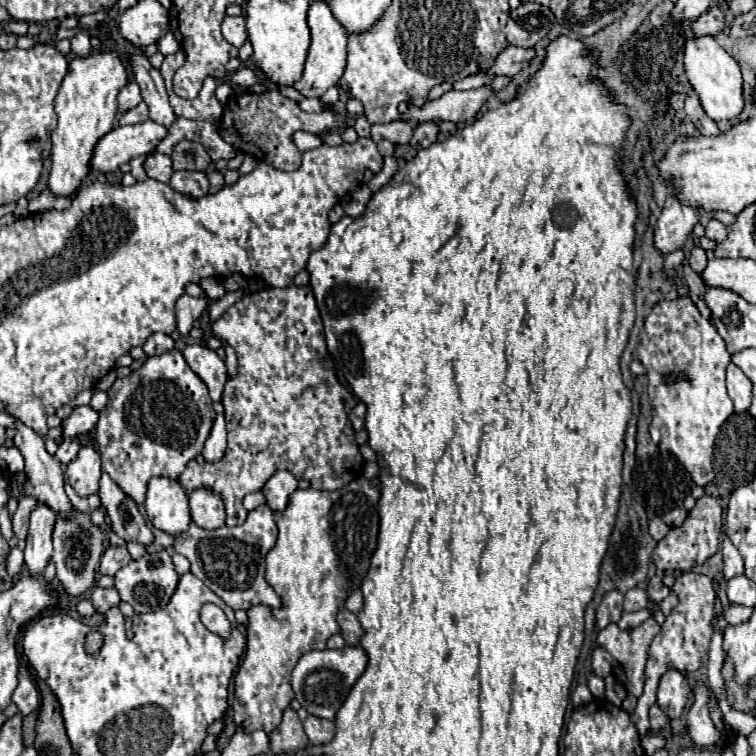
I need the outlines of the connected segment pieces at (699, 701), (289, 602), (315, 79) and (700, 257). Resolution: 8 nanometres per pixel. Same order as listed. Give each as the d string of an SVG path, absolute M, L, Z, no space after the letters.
M697 683L693 695L695 695L695 701L693 701L691 709L687 711L687 733L689 733L691 741L697 747L711 747L711 745L723 747L725 741L723 741L721 733L717 731L717 727L713 725L709 711L707 711L707 703L711 697L709 687Z
M359 477L349 485L337 491L315 491L315 489L297 489L289 499L289 505L283 513L275 517L277 521L277 543L265 557L265 579L281 597L281 607L271 609L265 605L251 607L247 611L247 651L241 659L239 671L235 675L235 725L243 727L247 733L263 729L265 733L273 731L277 723L281 723L283 711L289 707L293 695L291 687L291 671L307 651L323 650L327 639L339 633L337 611L343 607L351 589L361 587L363 571L369 571L371 555L377 547L377 531L379 531L379 489L373 487L367 479Z
M325 1L311 3L307 21L309 21L309 29L311 29L311 45L309 45L303 75L293 87L305 97L321 97L329 87L337 85L337 81L341 79L341 75L345 71L345 57L347 57L345 45L347 45L349 35L345 33L343 25L333 17L333 13Z
M695 247L695 249L691 251L689 265L691 265L691 269L697 271L697 273L701 273L701 271L705 269L705 265L707 265L707 255L705 255L705 251L703 251L701 247Z

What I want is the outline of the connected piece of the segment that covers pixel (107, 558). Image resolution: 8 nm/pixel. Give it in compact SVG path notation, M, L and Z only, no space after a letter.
M107 547L101 557L101 575L115 575L121 567L125 567L131 561L131 555L125 547Z

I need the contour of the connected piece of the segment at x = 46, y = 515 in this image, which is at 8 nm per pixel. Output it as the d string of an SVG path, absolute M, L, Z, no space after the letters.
M37 503L37 507L31 511L31 519L29 519L31 527L25 547L25 565L35 577L41 577L45 563L53 553L51 533L53 533L55 517L57 517L55 511L51 507L45 507L45 503Z

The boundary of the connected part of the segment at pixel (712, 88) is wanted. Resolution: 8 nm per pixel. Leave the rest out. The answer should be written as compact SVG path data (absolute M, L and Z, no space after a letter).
M703 35L703 37L693 37L685 43L685 73L687 79L691 83L691 87L695 89L695 93L701 99L701 105L705 109L705 113L713 119L713 121L721 121L721 119L735 119L741 111L743 111L743 89L741 89L741 71L737 61L715 41L715 37L711 35Z

